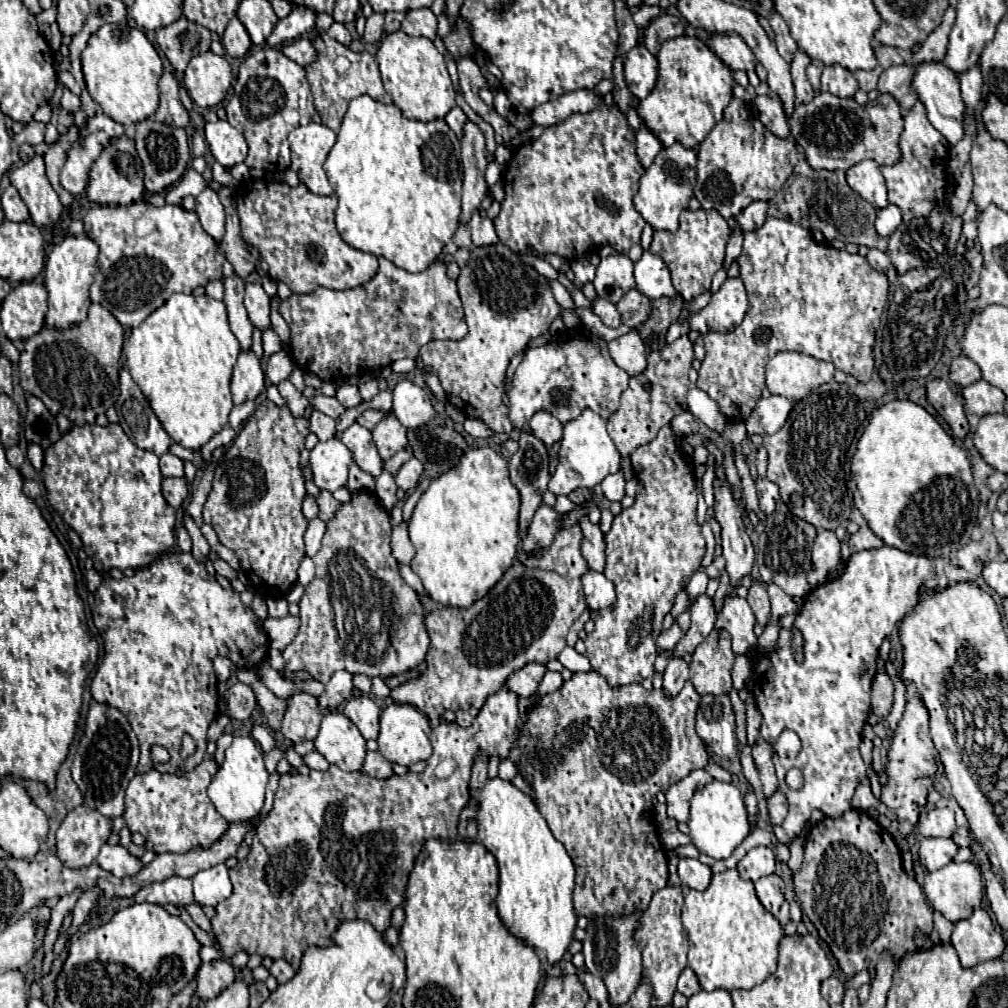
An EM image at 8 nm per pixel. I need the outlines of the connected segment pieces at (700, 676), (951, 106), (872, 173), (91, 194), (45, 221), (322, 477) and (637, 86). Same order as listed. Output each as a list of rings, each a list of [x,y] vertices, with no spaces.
[[[713,629],[711,635],[693,651],[689,681],[693,683],[693,687],[697,689],[699,695],[729,693],[733,687],[733,679],[731,679],[733,663],[735,663],[735,653],[731,649],[731,635],[725,629]]]
[[[931,61],[931,63],[919,63],[915,77],[913,77],[913,89],[917,91],[917,97],[923,101],[927,109],[927,117],[933,123],[933,127],[951,143],[959,143],[965,135],[965,115],[967,115],[967,105],[961,99],[959,91],[959,79],[953,71],[949,71],[943,63]]]
[[[861,161],[847,171],[847,183],[853,191],[857,191],[865,201],[869,201],[877,209],[889,207],[887,187],[881,175],[881,165],[877,161]]]
[[[121,137],[119,141],[105,145],[91,169],[87,197],[99,205],[129,205],[131,201],[139,201],[143,193],[143,167],[135,149],[135,141],[131,137]]]
[[[33,157],[11,173],[11,185],[17,187],[23,203],[37,227],[47,227],[61,217],[63,205],[45,175],[43,157]]]
[[[337,439],[317,443],[311,451],[311,471],[315,485],[327,491],[335,491],[347,485],[349,465],[353,463],[353,453]]]
[[[635,45],[625,59],[625,81],[629,91],[641,101],[657,83],[657,57],[651,55],[645,45]]]

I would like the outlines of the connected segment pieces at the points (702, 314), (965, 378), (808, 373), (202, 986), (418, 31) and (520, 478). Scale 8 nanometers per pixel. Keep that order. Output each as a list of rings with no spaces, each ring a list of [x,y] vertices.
[[[739,277],[727,279],[723,287],[713,295],[711,303],[691,319],[691,329],[699,331],[701,335],[709,331],[727,333],[743,321],[747,307],[749,301],[743,281]]]
[[[953,357],[949,365],[949,381],[953,381],[959,387],[967,387],[971,383],[977,383],[981,379],[981,369],[969,359],[969,357]]]
[[[777,353],[767,363],[767,389],[773,395],[797,401],[823,383],[829,383],[835,367],[803,353]]]
[[[217,959],[211,963],[203,963],[197,971],[197,995],[201,999],[213,999],[235,981],[235,969],[229,961]]]
[[[417,9],[417,11],[407,11],[405,19],[401,21],[401,31],[405,31],[411,37],[427,37],[435,39],[437,35],[437,17],[433,15],[431,9]]]
[[[529,427],[521,431],[519,451],[509,459],[511,483],[519,489],[521,513],[519,527],[525,531],[533,519],[533,513],[541,505],[541,495],[547,491],[549,481],[549,455],[543,441],[539,441]]]

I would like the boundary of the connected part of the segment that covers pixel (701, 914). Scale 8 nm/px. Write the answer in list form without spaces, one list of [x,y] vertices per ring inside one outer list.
[[[735,867],[727,869],[723,873],[715,873],[705,891],[691,889],[685,895],[683,929],[685,929],[689,945],[691,945],[687,965],[695,971],[695,975],[705,991],[753,989],[753,987],[761,985],[777,969],[777,947],[783,937],[783,929],[781,929],[779,921],[757,899],[753,883],[743,881]]]

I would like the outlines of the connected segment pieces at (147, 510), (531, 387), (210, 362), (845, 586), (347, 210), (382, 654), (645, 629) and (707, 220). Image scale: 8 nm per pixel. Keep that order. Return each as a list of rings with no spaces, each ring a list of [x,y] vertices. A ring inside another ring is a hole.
[[[109,423],[107,427],[99,427],[99,425],[83,425],[83,427],[77,427],[73,425],[67,433],[63,433],[63,437],[51,445],[51,449],[45,449],[45,463],[41,467],[41,475],[43,475],[43,485],[47,487],[47,499],[51,503],[51,507],[65,519],[65,523],[81,537],[83,541],[83,549],[85,553],[95,561],[95,569],[97,571],[109,571],[113,567],[117,569],[139,569],[139,567],[147,567],[151,561],[159,559],[165,551],[169,551],[173,545],[175,545],[175,523],[177,523],[177,511],[165,501],[165,497],[161,495],[161,483],[163,483],[163,475],[161,475],[161,469],[159,469],[159,457],[155,453],[149,453],[149,451],[143,451],[139,447],[135,447],[129,437],[125,435],[125,431],[121,429],[119,423]]]
[[[573,327],[569,331],[571,333],[565,333],[557,341],[525,349],[509,391],[509,417],[515,429],[525,427],[533,413],[541,409],[551,411],[561,423],[575,419],[585,407],[593,409],[603,419],[609,419],[617,411],[629,375],[611,361],[607,341],[587,329]]]
[[[183,293],[171,295],[165,305],[155,309],[155,313],[151,313],[139,327],[131,331],[129,343],[123,345],[125,367],[129,369],[133,381],[147,397],[153,413],[169,437],[185,449],[201,449],[227,423],[233,409],[229,383],[239,351],[239,341],[227,325],[227,311],[223,309],[223,301],[215,301],[207,295],[195,297]]]
[[[883,545],[883,547],[879,547],[879,549],[871,549],[871,551],[853,553],[853,555],[849,557],[845,575],[841,575],[841,577],[837,577],[837,579],[833,579],[833,581],[827,581],[827,583],[819,585],[817,589],[813,589],[813,591],[805,597],[805,605],[803,605],[803,609],[801,609],[801,613],[797,615],[795,625],[793,625],[795,629],[801,631],[803,641],[805,641],[805,645],[803,645],[803,655],[805,655],[803,661],[797,663],[795,657],[793,657],[793,651],[791,651],[791,631],[789,631],[789,629],[781,629],[781,631],[779,631],[779,641],[777,641],[777,649],[775,649],[775,651],[771,651],[771,653],[761,653],[761,657],[753,657],[753,675],[751,675],[751,679],[747,681],[747,689],[753,693],[753,697],[755,697],[755,701],[757,701],[757,707],[759,707],[759,711],[761,711],[761,715],[763,715],[761,737],[763,737],[765,741],[775,741],[775,739],[781,735],[783,729],[791,729],[791,731],[795,731],[795,733],[799,735],[799,739],[801,739],[801,751],[797,753],[796,757],[773,758],[776,775],[779,777],[779,791],[781,791],[781,793],[787,797],[787,801],[789,801],[789,813],[787,813],[787,817],[785,817],[785,821],[783,821],[783,829],[787,831],[787,835],[789,835],[791,839],[795,839],[795,837],[801,835],[801,831],[803,831],[805,823],[809,821],[809,815],[811,815],[813,809],[823,811],[823,813],[825,813],[827,817],[831,817],[831,819],[839,819],[847,809],[851,809],[853,791],[855,791],[855,787],[861,783],[861,779],[867,777],[867,765],[863,763],[863,759],[861,759],[861,755],[859,755],[859,741],[861,741],[863,725],[865,725],[865,721],[867,721],[867,717],[869,717],[869,689],[871,689],[871,681],[873,681],[873,677],[875,677],[875,673],[877,673],[879,647],[881,647],[883,639],[887,637],[887,633],[891,633],[891,631],[897,627],[897,623],[899,623],[903,617],[907,617],[907,613],[911,613],[911,609],[919,603],[921,587],[925,587],[925,585],[929,583],[929,577],[931,577],[931,561],[929,561],[927,557],[923,557],[923,555],[903,553],[901,549],[887,547],[887,545]],[[789,769],[799,769],[799,771],[803,773],[803,781],[805,781],[805,783],[803,783],[803,787],[801,787],[799,791],[789,789],[789,785],[785,783],[785,775],[787,775]]]
[[[367,95],[357,97],[349,103],[337,143],[327,155],[325,173],[339,197],[335,221],[343,241],[359,251],[385,257],[405,271],[417,273],[427,269],[459,227],[459,193],[463,185],[461,145],[443,119],[429,123],[411,121],[395,105],[383,105]]]
[[[357,491],[353,493],[351,503],[339,507],[337,515],[327,523],[323,547],[313,557],[317,573],[315,579],[305,587],[305,593],[301,597],[301,629],[291,641],[291,645],[287,645],[283,651],[289,671],[307,669],[311,677],[321,683],[327,683],[331,675],[341,669],[347,669],[355,675],[365,673],[369,677],[385,679],[391,675],[401,675],[417,667],[425,659],[425,653],[429,649],[429,635],[423,625],[423,607],[419,595],[401,579],[397,561],[391,555],[389,541],[391,541],[389,513],[383,509],[383,505],[377,501],[373,493]],[[361,601],[383,601],[381,631],[369,631],[369,617],[361,607]]]
[[[665,425],[657,437],[635,449],[629,455],[635,477],[643,483],[643,491],[635,497],[635,503],[629,509],[623,509],[611,531],[605,535],[607,545],[607,565],[605,577],[615,583],[617,603],[611,609],[601,609],[595,613],[595,631],[587,635],[587,657],[593,671],[603,675],[611,687],[623,687],[631,683],[643,683],[643,679],[653,679],[655,659],[657,659],[657,635],[661,633],[663,617],[671,611],[675,595],[685,589],[693,571],[699,567],[705,555],[705,539],[701,525],[697,523],[697,489],[693,467],[687,463],[689,457],[679,449],[679,437],[669,425]]]
[[[685,209],[681,213],[679,229],[675,233],[653,231],[653,241],[649,249],[651,253],[659,253],[659,257],[663,257],[671,273],[673,287],[683,295],[683,299],[691,301],[711,287],[713,275],[723,267],[725,245],[729,241],[729,235],[731,235],[731,227],[719,213],[715,213],[715,209],[709,209],[709,211]]]

